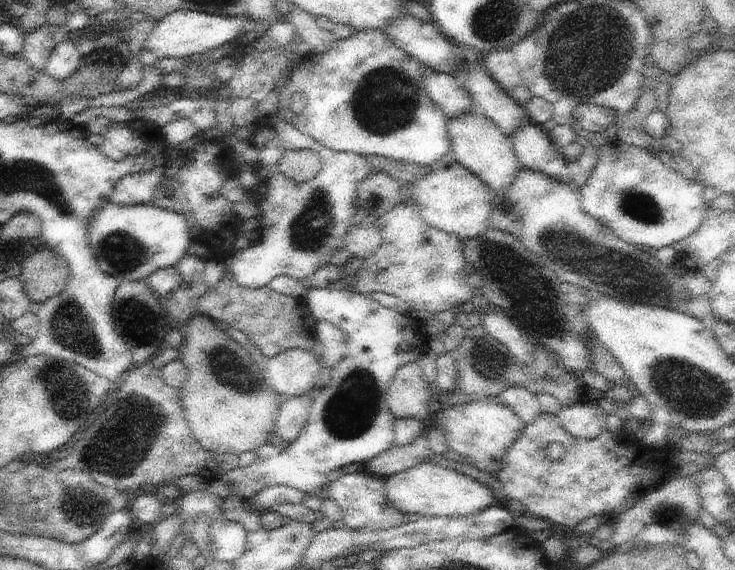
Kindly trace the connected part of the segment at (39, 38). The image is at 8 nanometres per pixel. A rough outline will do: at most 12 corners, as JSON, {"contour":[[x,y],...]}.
{"contour":[[45,24],[25,34],[23,56],[45,74],[53,48],[69,30]]}

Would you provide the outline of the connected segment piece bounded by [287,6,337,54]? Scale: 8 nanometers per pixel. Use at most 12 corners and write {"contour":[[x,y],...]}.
{"contour":[[299,6],[287,18],[305,52],[323,54],[337,42],[331,30]]}

